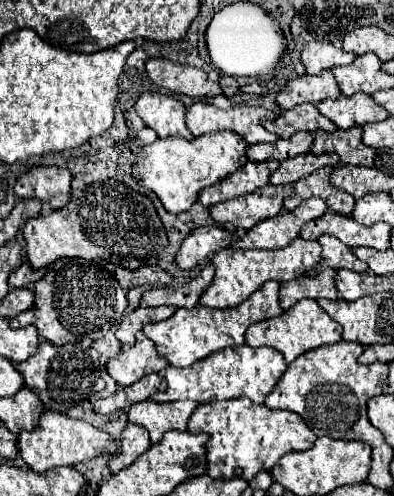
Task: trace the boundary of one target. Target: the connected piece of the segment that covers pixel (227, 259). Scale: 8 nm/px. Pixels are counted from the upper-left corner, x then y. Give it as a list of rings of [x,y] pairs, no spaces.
[[[301,237],[293,239],[285,249],[249,249],[249,251],[235,251],[235,249],[221,249],[213,257],[215,277],[213,283],[203,291],[199,305],[211,309],[227,309],[235,307],[245,301],[253,291],[257,291],[265,281],[289,281],[299,275],[307,275],[321,259],[321,245],[319,241],[305,241]]]

